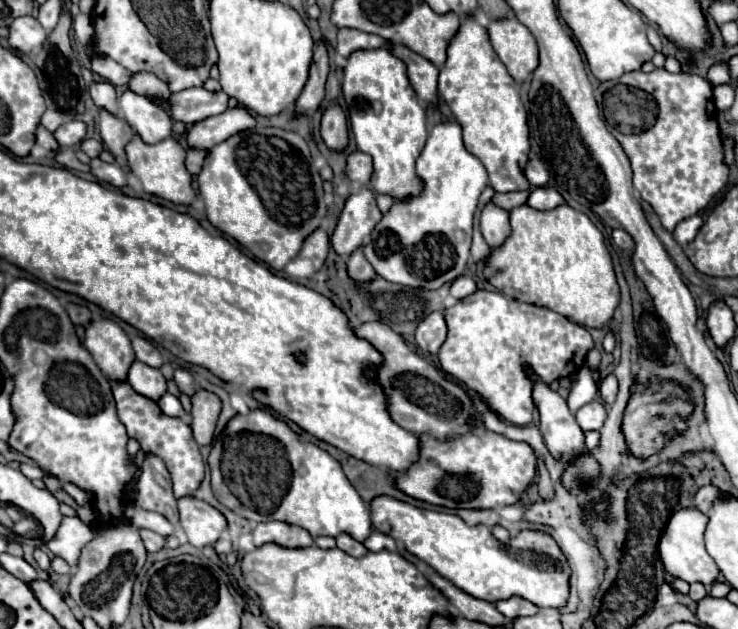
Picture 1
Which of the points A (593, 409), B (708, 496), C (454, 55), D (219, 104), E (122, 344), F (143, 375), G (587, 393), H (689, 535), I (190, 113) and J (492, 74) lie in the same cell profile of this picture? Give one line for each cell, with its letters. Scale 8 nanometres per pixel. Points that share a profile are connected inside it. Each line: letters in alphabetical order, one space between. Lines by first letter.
A
B
C J
D I
E
F
G
H

